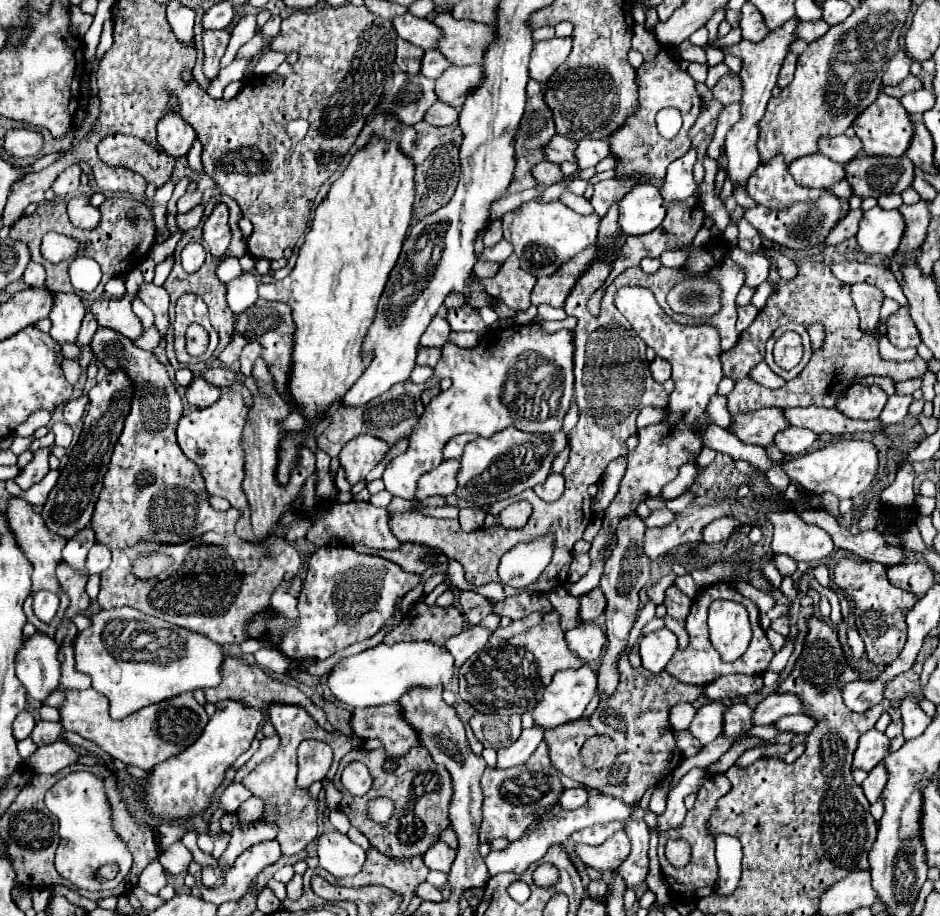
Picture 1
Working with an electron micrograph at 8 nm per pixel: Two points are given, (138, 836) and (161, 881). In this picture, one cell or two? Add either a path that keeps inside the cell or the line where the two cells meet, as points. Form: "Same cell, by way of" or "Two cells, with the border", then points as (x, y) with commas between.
Two cells, with the border (137, 886), (137, 882), (141, 873), (149, 865), (149, 863), (152, 863), (152, 861), (158, 858)

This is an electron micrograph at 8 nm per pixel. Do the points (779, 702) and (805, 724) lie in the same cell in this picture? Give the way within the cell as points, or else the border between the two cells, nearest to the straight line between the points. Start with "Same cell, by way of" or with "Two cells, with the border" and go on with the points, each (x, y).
Two cells, with the border (775, 725), (778, 719), (781, 719), (786, 715), (805, 714)

